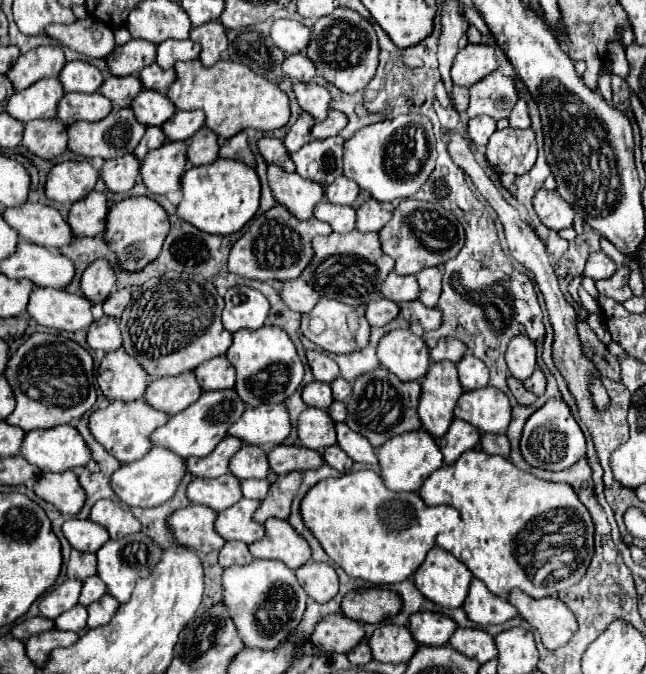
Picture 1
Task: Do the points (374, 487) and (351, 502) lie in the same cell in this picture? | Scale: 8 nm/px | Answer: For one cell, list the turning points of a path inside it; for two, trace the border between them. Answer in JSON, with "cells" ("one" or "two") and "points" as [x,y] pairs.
{"cells":"one","points":[[364,498]]}

